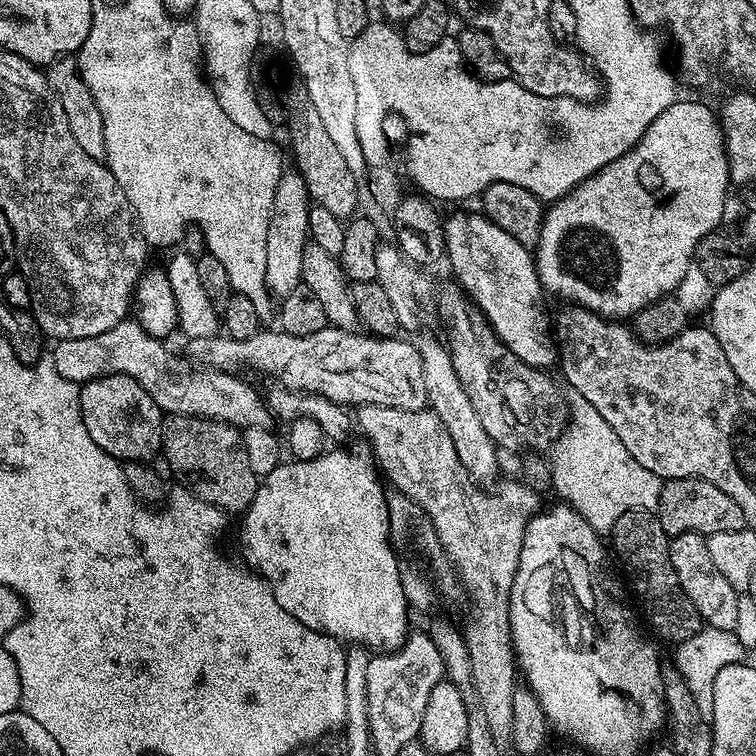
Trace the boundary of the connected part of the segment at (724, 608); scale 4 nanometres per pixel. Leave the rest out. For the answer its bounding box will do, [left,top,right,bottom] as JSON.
[668,532,738,632]

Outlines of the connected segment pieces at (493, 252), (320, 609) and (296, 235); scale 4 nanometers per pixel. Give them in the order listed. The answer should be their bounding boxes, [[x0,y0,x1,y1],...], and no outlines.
[[444,212,558,370],[240,442,410,650],[266,170,310,298]]

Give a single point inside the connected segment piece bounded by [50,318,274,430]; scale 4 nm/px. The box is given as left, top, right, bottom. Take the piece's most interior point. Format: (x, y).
(125, 350)

